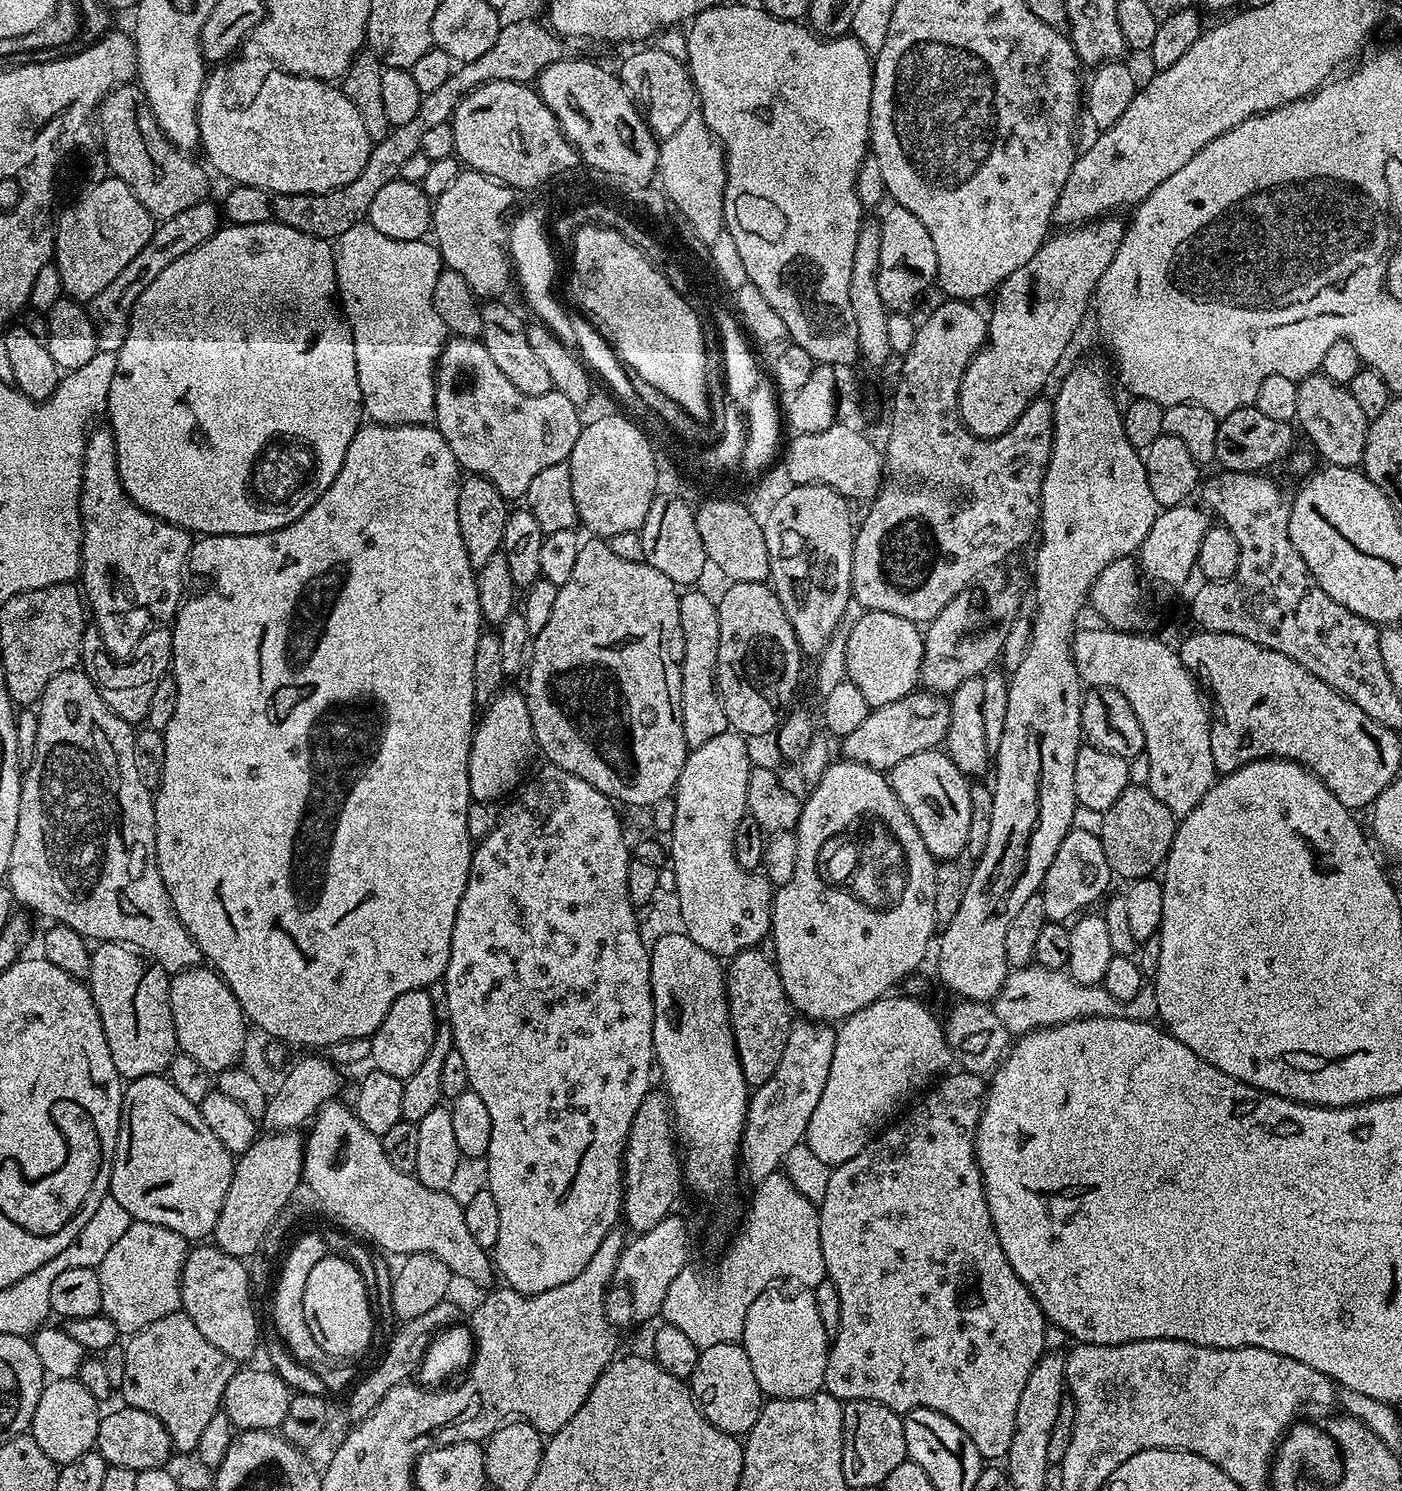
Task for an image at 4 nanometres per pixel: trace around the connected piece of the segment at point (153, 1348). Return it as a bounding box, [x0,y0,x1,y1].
[118,1310,238,1453]

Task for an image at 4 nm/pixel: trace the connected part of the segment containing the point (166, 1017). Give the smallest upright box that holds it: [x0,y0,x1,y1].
[88,942,178,1082]

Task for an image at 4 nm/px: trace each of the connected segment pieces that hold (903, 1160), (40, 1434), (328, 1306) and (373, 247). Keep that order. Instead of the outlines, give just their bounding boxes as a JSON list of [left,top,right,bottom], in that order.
[[818,1070,1046,1462],[30,1379,102,1466],[302,1254,374,1353],[332,222,450,425]]

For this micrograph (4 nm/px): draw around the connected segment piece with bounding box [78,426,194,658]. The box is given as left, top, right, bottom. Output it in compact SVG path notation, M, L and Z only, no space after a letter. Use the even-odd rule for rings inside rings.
M104 426L88 434L80 487L80 521L84 533L78 580L90 609L91 623L100 631L112 656L131 657L146 633L175 621L182 603L180 583L192 555L193 537L184 529L143 512L124 493L118 478L114 438Z

